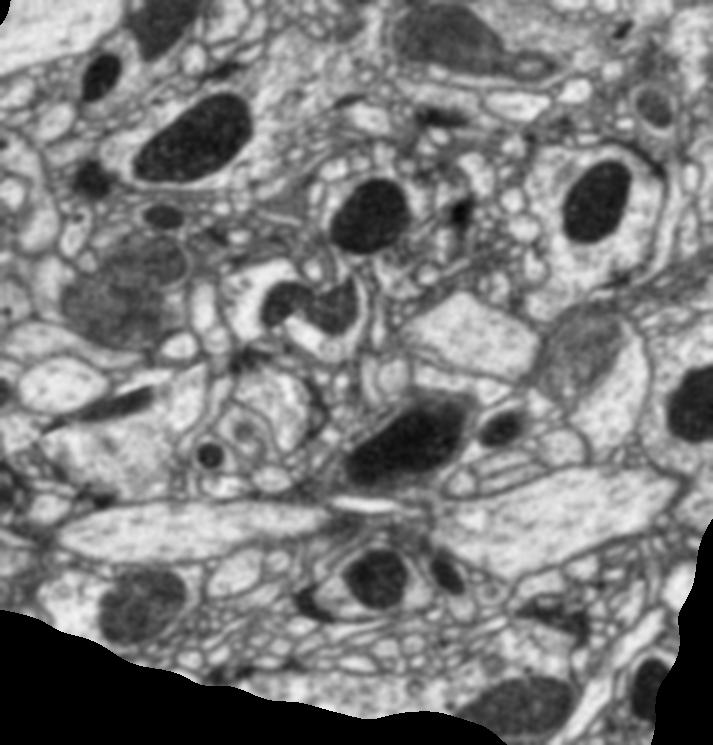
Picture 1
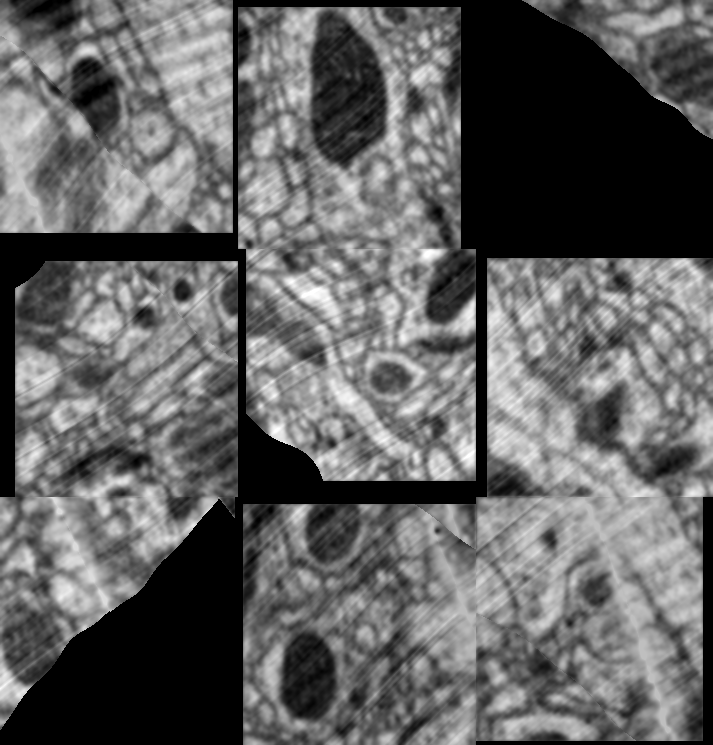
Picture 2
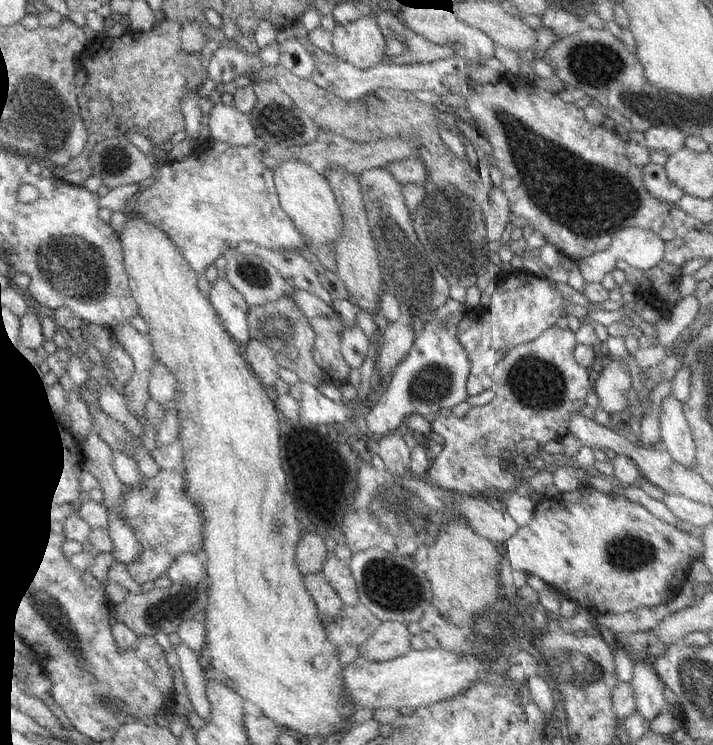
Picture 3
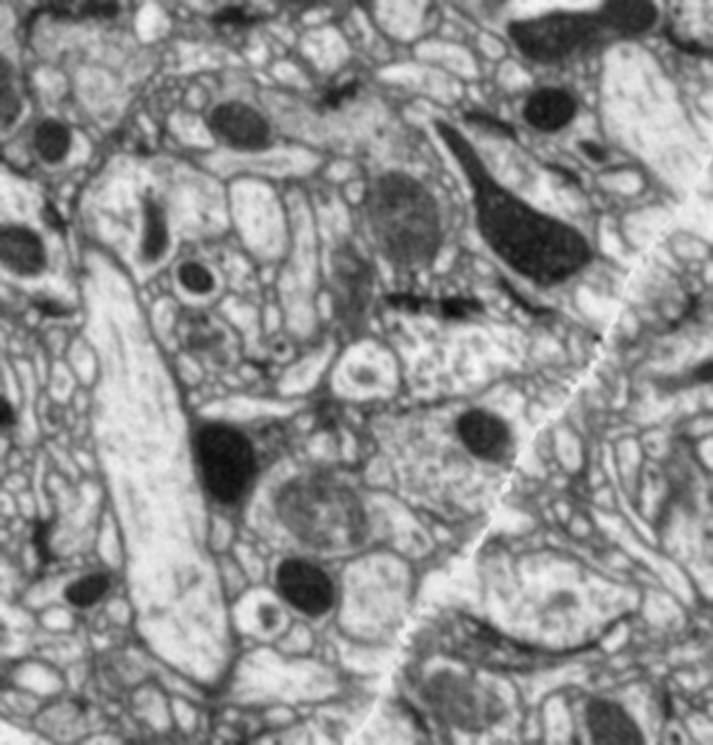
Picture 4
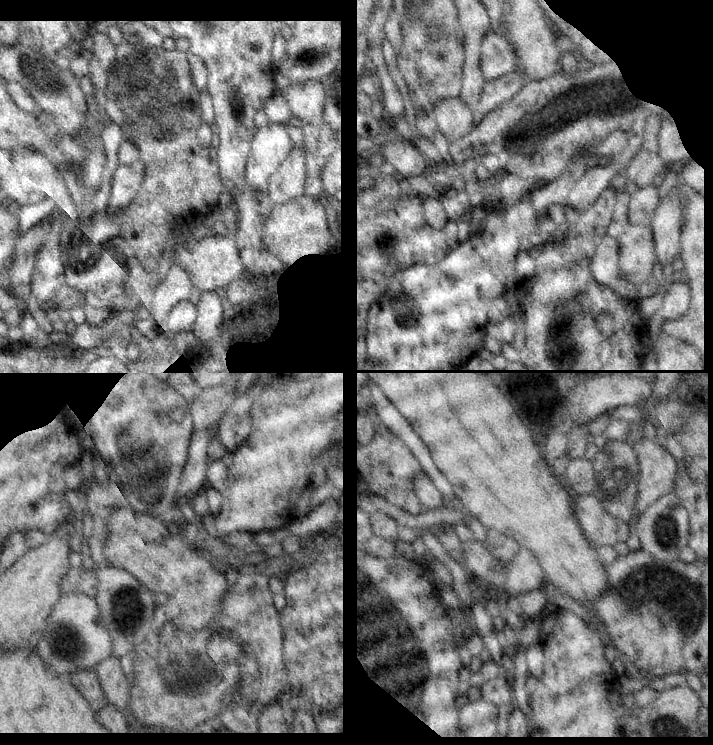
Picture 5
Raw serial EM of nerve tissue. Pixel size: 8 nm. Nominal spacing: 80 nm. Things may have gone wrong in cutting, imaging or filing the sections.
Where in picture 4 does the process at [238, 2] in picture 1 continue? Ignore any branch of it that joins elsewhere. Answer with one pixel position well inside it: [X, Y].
[647, 231]

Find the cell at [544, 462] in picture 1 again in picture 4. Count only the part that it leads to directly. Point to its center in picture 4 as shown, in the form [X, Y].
[298, 641]

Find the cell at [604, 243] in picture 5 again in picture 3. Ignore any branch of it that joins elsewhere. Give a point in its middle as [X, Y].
[655, 178]

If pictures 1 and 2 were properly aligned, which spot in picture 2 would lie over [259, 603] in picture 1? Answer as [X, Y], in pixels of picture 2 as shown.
[560, 302]

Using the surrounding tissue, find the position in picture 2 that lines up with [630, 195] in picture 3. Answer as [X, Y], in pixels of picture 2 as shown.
[325, 144]

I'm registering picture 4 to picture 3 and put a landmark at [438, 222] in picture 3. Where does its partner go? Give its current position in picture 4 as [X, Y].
[380, 212]

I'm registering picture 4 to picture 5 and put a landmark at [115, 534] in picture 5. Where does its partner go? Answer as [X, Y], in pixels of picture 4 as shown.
[362, 647]

